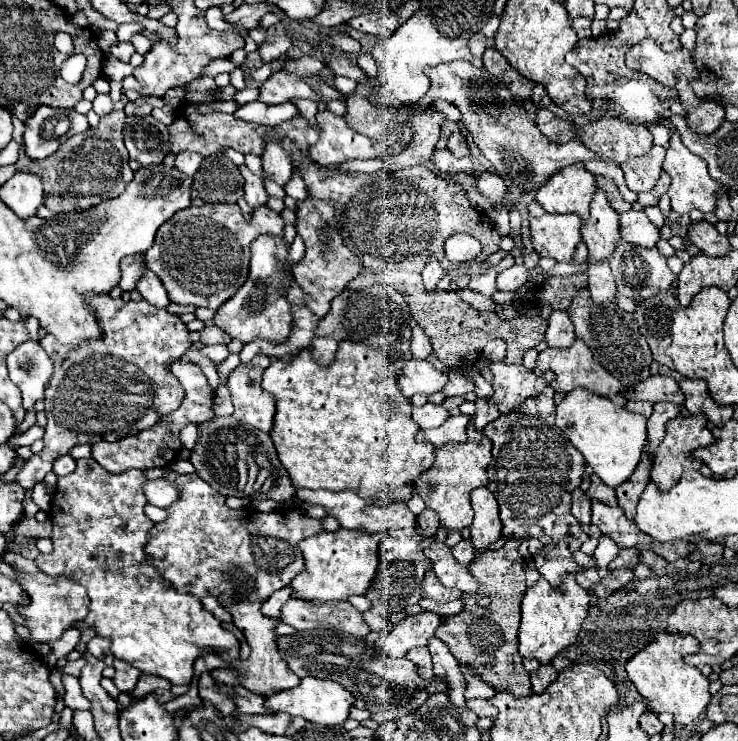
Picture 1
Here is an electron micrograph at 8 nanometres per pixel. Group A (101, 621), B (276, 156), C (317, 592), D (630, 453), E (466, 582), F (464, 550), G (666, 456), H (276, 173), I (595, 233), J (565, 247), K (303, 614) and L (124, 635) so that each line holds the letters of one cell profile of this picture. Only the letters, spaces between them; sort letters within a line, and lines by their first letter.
A L
B H
C
D
E
F
G
I
J
K

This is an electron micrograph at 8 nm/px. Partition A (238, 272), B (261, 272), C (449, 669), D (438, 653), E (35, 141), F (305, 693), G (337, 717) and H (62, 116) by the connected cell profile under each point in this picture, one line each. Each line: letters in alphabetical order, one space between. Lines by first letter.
A
B
C D
E H
F G

